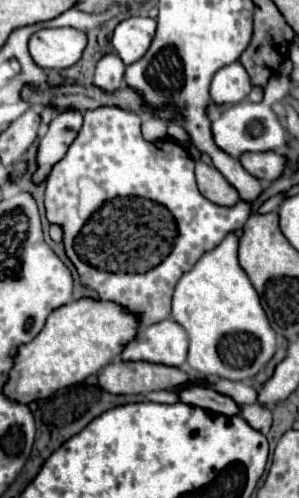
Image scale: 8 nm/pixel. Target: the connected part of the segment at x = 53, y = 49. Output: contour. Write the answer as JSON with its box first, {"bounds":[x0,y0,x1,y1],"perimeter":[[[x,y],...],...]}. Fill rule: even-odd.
{"bounds":[28,27,86,69],"perimeter":[[[72,27],[40,29],[28,41],[32,61],[42,69],[64,69],[74,65],[86,47],[86,35]]]}

